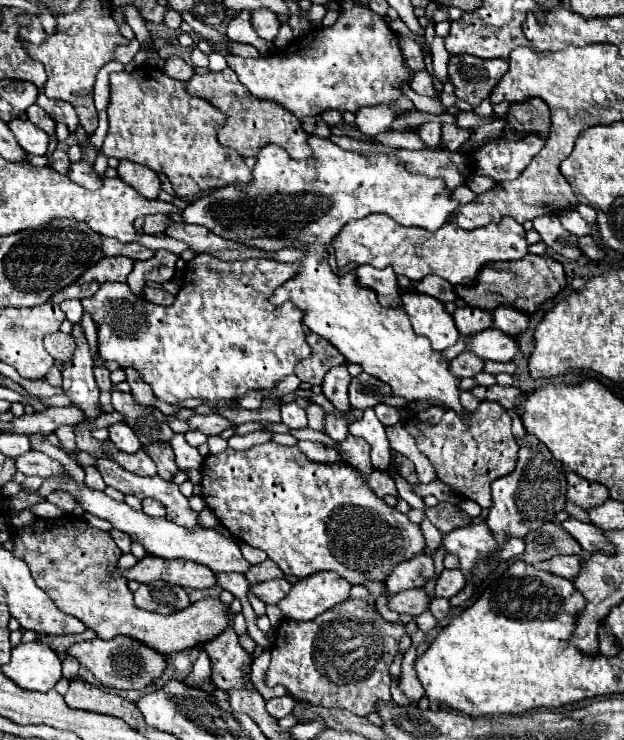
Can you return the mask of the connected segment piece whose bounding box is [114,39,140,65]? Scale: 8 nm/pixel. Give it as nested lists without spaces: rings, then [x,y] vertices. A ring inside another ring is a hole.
[[[134,39],[134,41],[130,41],[128,45],[120,45],[118,49],[116,49],[116,55],[114,55],[114,59],[116,61],[120,61],[120,63],[132,63],[132,59],[134,59],[134,55],[138,53],[138,49],[140,49],[140,43]]]

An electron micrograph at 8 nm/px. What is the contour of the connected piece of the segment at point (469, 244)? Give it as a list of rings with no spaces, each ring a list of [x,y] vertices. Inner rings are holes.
[[[384,213],[368,215],[342,227],[332,241],[336,265],[372,265],[384,269],[392,265],[396,275],[406,275],[410,281],[422,281],[426,275],[438,275],[452,285],[472,285],[478,271],[492,261],[514,261],[528,255],[526,231],[520,223],[506,217],[498,225],[478,227],[472,231],[460,229],[456,223],[444,223],[436,233],[422,227],[404,227]]]

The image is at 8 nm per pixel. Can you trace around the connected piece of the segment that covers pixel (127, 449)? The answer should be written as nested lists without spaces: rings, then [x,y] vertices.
[[[126,423],[110,425],[108,427],[108,439],[124,453],[136,453],[142,447],[138,437],[134,435],[134,431],[130,427],[126,427]]]

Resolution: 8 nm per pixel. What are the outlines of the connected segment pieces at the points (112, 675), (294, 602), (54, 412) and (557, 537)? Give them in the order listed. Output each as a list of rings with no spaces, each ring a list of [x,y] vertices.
[[[118,635],[110,641],[102,641],[102,639],[94,639],[94,641],[84,641],[84,643],[74,643],[66,649],[68,657],[78,659],[78,663],[86,669],[92,671],[92,675],[98,679],[100,685],[104,687],[114,687],[114,689],[146,689],[148,685],[152,685],[166,669],[166,655],[146,647],[144,643],[138,643],[132,637],[124,637]]]
[[[332,571],[316,573],[292,585],[290,593],[278,603],[284,617],[294,621],[312,621],[320,613],[350,597],[350,583]]]
[[[68,405],[68,407],[48,407],[44,411],[36,411],[32,415],[16,417],[12,421],[12,425],[14,425],[14,433],[50,435],[60,425],[78,425],[84,421],[86,421],[86,413],[76,405]]]
[[[550,521],[530,531],[530,535],[524,537],[524,543],[526,551],[520,559],[530,565],[548,561],[556,555],[582,555],[582,547],[578,547],[578,541],[574,541],[574,537],[560,525]]]

